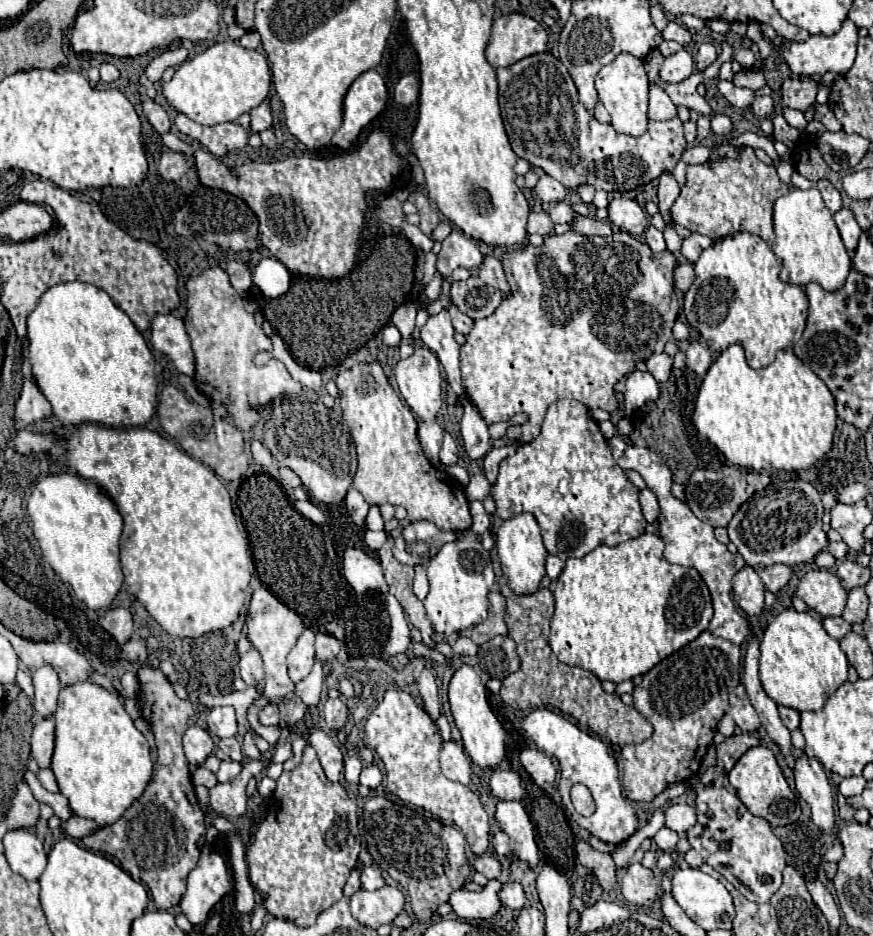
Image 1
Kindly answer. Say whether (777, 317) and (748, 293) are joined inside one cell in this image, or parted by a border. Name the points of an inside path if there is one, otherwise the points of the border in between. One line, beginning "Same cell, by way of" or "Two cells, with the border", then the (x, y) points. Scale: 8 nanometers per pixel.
Same cell, by way of (755, 309)

